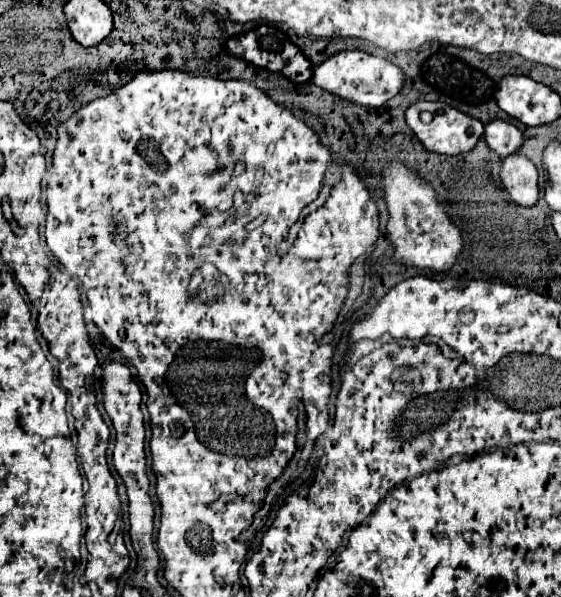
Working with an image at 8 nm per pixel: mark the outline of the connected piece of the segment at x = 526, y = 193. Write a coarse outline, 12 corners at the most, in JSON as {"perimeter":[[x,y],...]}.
{"perimeter":[[521,154],[503,160],[501,182],[519,206],[539,198],[537,170]]}

